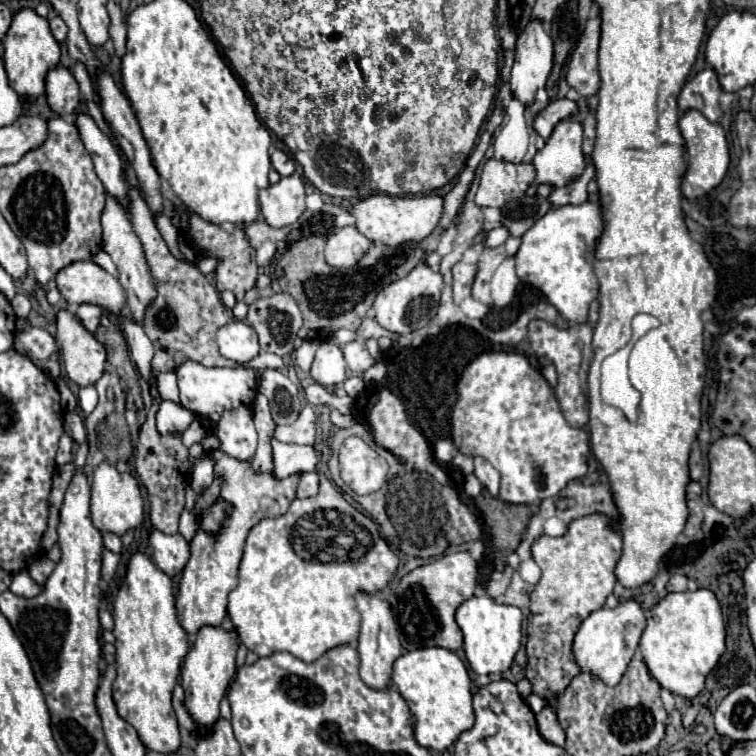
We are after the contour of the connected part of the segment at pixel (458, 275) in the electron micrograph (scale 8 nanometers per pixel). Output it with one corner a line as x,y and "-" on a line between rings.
456,263
454,265
454,301
460,303
464,297
470,295
472,283
476,279
478,265
468,265
468,263

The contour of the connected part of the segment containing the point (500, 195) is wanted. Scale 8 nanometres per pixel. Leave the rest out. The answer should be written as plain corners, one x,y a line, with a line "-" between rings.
488,159
478,193
476,193
476,205
480,207
504,207
512,199
518,199
526,193
530,183
534,181
536,171
530,163
508,163
498,159

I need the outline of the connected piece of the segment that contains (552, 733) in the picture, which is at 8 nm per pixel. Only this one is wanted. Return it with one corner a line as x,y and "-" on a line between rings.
546,705
546,707
536,715
536,721
538,721
538,731
540,731
540,735
542,735
546,741
550,741
550,743
554,743
554,745
558,745
558,747
564,747
566,733
564,733
564,729
562,729
562,725
560,725
560,721
558,721
558,715
556,715
556,711
554,711
552,705

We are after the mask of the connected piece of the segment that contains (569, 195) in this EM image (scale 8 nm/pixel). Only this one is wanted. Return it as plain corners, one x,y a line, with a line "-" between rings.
588,163
584,173
576,181
564,185
562,189
554,189
550,193
550,197
548,197
550,203
554,203
554,207
562,207
562,205
570,205
570,203
578,205
585,202
589,196
587,186
594,179
594,175
596,175
596,169
592,163

